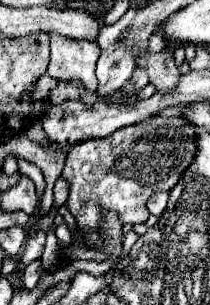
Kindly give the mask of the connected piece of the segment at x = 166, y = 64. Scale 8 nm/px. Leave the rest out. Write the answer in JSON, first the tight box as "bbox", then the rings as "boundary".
{"bbox":[139,48,181,92],"boundary":[[[167,48],[161,50],[159,54],[145,52],[143,56],[139,56],[139,68],[147,70],[149,82],[161,92],[175,90],[181,78],[181,72],[173,60],[173,52]]]}

